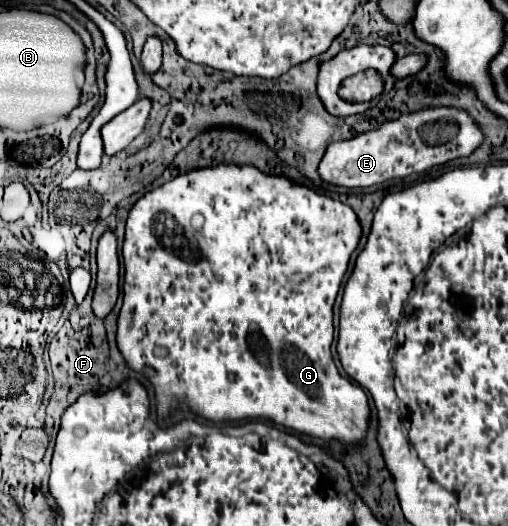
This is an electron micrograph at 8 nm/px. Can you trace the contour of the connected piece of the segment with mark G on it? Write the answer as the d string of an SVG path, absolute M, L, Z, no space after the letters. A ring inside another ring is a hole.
M217 165L217 167L189 171L185 175L177 175L169 183L141 197L129 211L127 229L125 229L125 243L123 243L125 283L123 283L123 307L121 307L119 325L117 325L119 327L117 345L127 365L143 373L147 379L151 379L155 387L159 417L169 417L173 407L185 405L193 413L209 421L239 421L245 417L251 417L251 419L259 417L259 419L271 419L295 433L313 435L323 441L339 439L345 445L361 443L367 433L367 423L369 423L367 395L359 385L353 385L349 379L339 375L331 357L331 343L333 343L333 331L335 331L333 329L333 303L341 287L343 275L347 271L349 257L359 243L359 237L361 237L361 225L349 205L317 195L313 189L299 187L285 177L265 175L259 169L249 167L249 165L245 167ZM195 213L201 213L205 217L201 233L191 227L191 217Z

